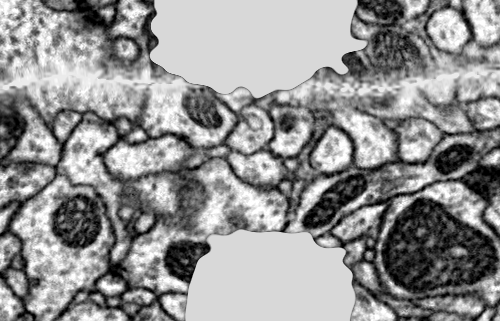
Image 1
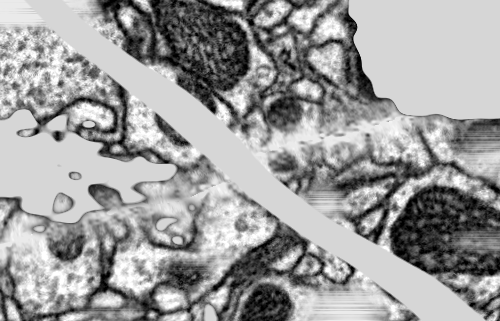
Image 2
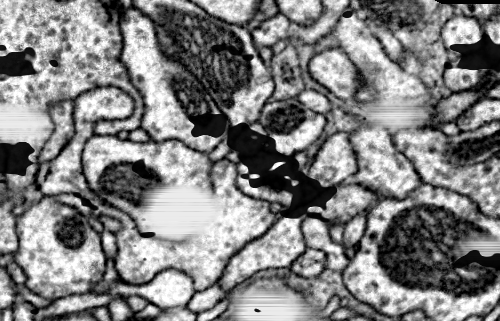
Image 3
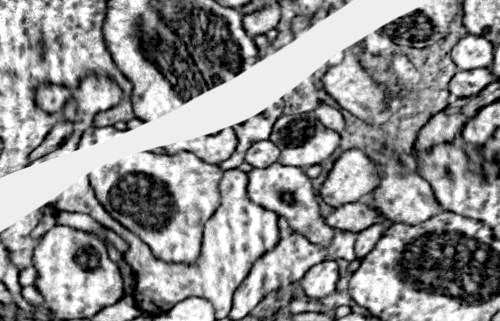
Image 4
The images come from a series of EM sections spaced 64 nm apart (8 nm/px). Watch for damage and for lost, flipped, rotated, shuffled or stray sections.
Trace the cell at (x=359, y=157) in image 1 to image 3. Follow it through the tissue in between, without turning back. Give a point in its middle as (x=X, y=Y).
(x=388, y=172)

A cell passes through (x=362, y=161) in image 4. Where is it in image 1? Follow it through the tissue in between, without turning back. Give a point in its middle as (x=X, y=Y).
(x=334, y=153)

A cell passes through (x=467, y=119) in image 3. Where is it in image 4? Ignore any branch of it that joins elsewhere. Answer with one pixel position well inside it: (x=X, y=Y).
(x=480, y=127)

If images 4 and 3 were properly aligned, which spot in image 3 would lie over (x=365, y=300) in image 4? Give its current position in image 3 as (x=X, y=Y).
(x=358, y=289)

